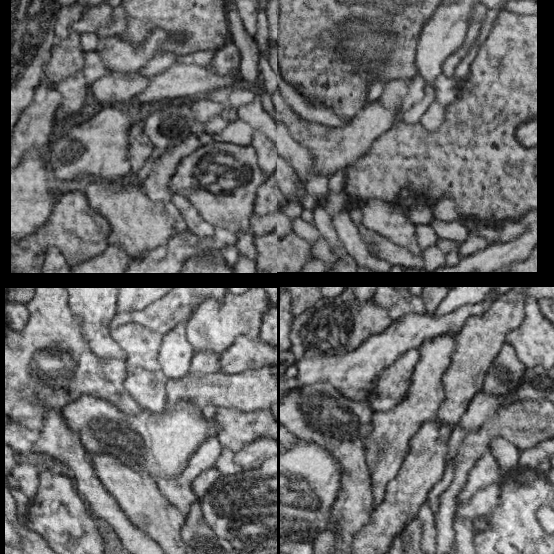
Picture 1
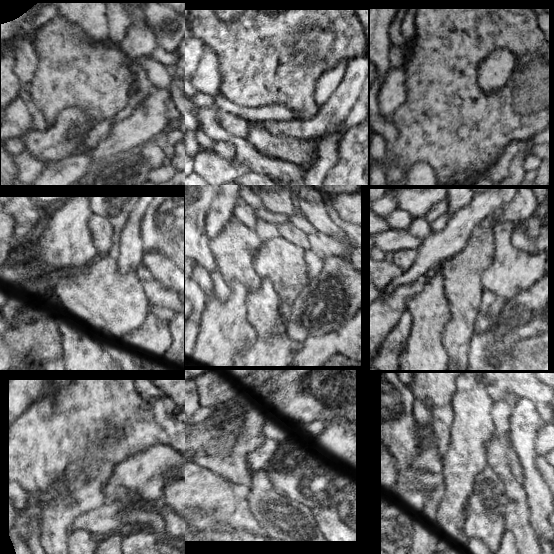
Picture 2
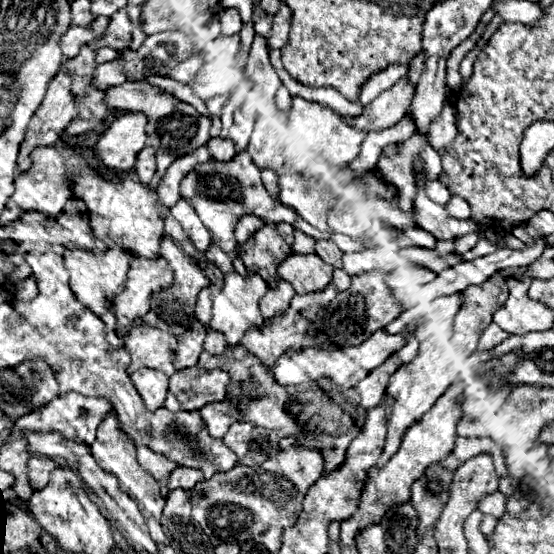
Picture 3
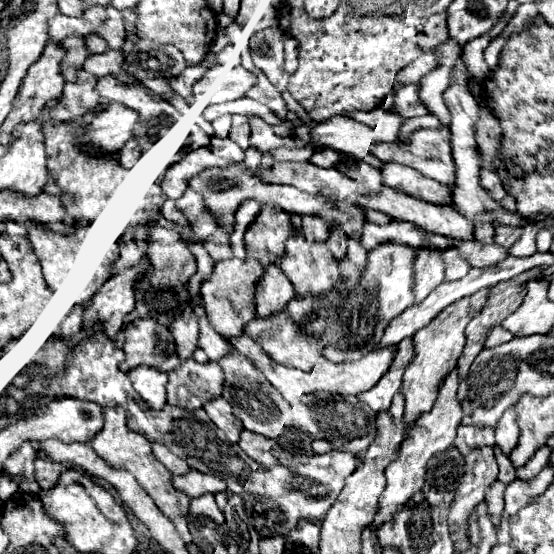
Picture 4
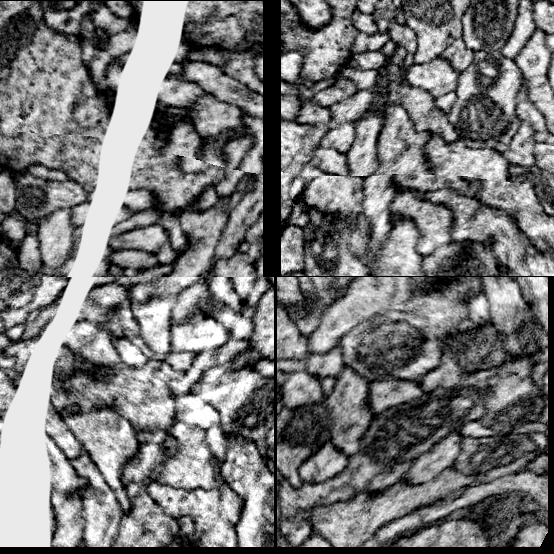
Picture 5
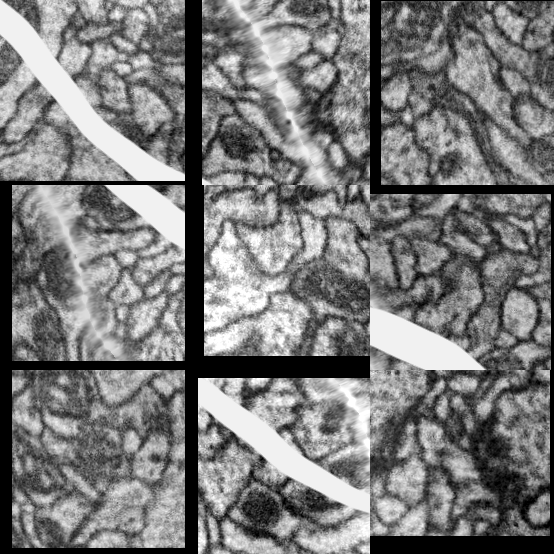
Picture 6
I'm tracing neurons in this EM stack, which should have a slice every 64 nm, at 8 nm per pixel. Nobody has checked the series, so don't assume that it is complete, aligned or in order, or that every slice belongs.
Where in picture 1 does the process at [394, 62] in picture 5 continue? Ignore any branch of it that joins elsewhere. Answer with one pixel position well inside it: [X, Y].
[479, 344]

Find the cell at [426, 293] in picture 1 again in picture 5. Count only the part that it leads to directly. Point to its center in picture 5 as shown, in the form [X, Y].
[343, 136]

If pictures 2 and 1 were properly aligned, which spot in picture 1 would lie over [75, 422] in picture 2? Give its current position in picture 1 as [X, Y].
[24, 349]

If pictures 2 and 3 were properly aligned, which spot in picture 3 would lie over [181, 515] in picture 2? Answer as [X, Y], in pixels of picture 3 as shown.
[102, 474]

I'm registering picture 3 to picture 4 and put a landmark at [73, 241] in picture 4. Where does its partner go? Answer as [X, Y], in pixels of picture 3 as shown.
[100, 255]

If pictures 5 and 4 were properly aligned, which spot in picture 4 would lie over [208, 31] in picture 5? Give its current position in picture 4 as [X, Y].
[505, 104]

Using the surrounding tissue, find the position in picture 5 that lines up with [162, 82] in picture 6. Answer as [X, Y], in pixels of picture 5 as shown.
[48, 303]

